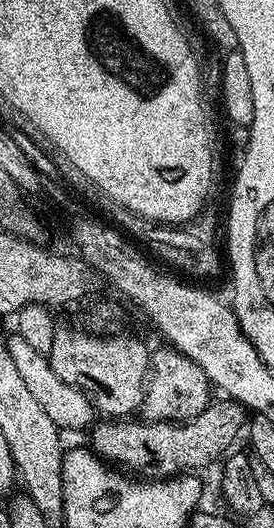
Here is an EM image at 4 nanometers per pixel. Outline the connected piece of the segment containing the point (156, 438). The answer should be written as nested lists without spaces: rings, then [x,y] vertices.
[[[231,399],[213,400],[189,421],[143,421],[108,419],[90,429],[90,448],[103,459],[140,479],[167,479],[191,474],[221,460],[233,448],[236,432],[246,425],[244,406]]]

